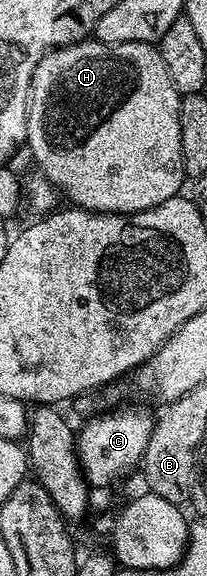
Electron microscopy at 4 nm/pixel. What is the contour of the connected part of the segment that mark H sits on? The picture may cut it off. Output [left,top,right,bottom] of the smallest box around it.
[26,40,186,214]

